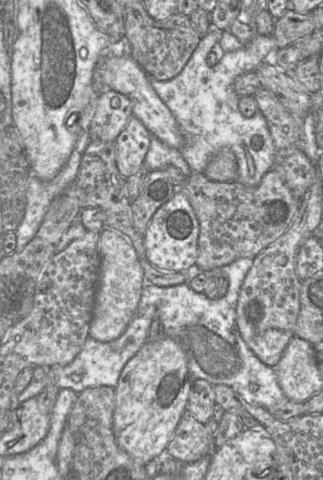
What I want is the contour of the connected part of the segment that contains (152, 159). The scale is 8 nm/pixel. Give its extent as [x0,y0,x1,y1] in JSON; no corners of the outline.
[144,135,191,177]

